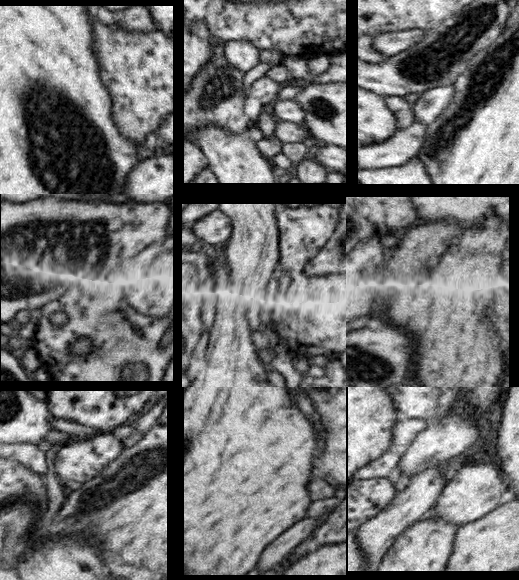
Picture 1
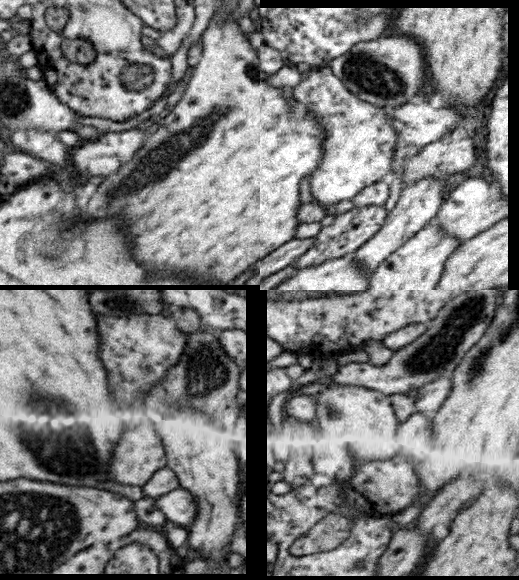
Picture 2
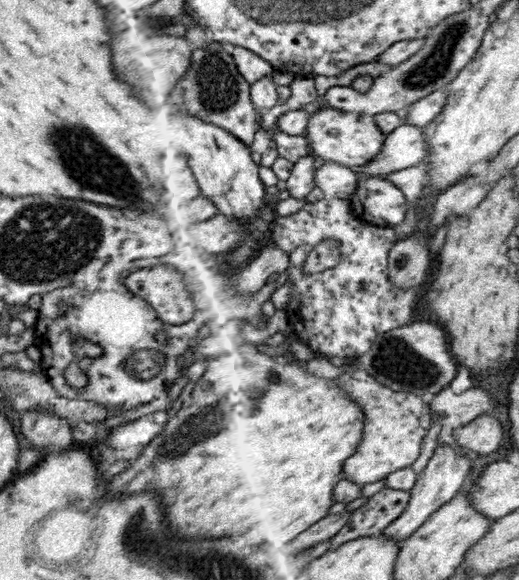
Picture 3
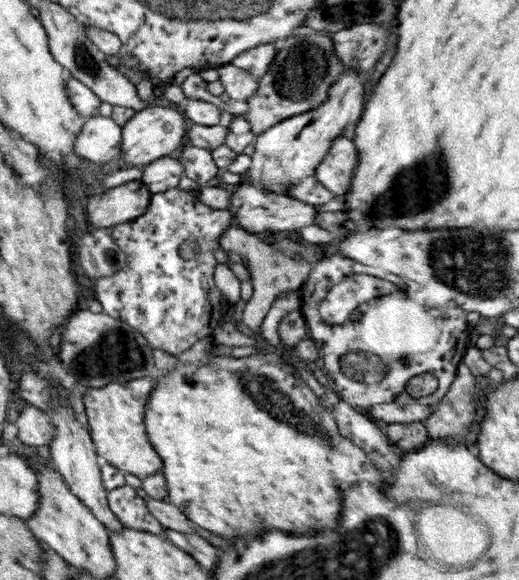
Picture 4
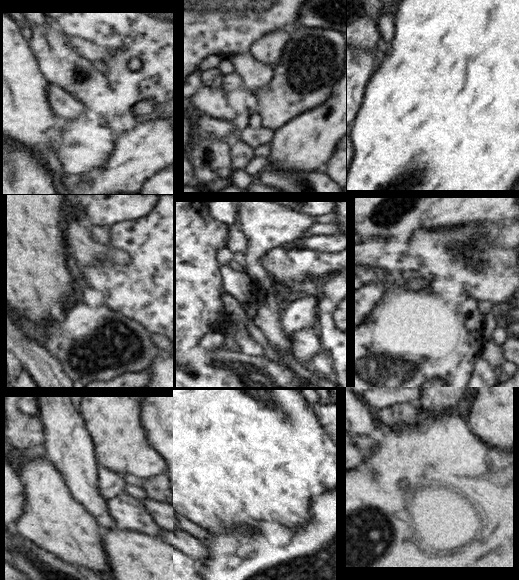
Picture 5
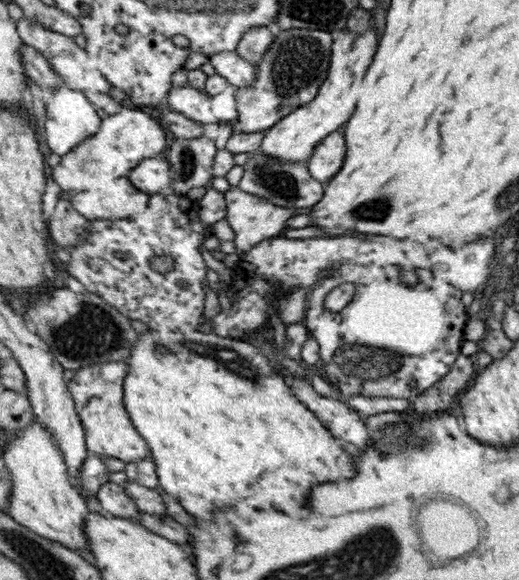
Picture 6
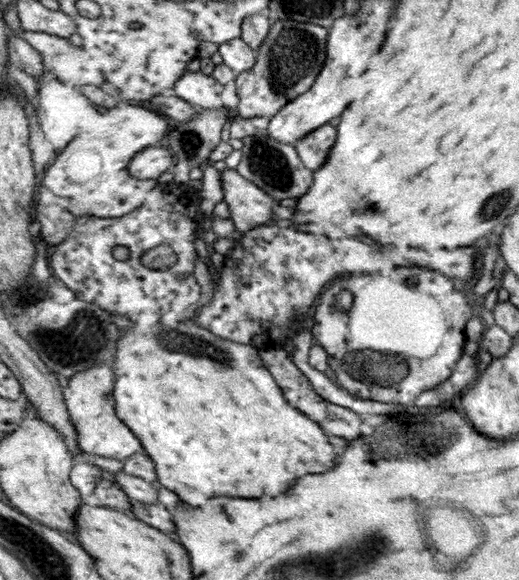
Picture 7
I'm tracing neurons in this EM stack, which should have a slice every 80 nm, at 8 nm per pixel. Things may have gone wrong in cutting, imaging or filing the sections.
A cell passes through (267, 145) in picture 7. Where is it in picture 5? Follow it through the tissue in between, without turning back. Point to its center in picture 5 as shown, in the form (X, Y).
(312, 186)

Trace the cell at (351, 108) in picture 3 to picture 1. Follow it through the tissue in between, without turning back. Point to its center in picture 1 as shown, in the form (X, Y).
(440, 55)

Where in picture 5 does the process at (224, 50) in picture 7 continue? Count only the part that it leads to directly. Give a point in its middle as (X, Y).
(257, 74)

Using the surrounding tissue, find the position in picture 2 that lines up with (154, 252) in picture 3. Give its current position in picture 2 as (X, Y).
(126, 536)

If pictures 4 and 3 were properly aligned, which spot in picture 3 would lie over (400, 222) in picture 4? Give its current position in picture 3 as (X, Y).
(127, 211)

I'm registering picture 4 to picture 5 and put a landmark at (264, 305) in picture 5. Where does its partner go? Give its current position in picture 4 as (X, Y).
(251, 298)

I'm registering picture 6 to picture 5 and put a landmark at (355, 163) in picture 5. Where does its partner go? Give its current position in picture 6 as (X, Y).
(353, 166)

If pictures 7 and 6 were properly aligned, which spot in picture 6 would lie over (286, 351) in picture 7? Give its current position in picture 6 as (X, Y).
(281, 344)

